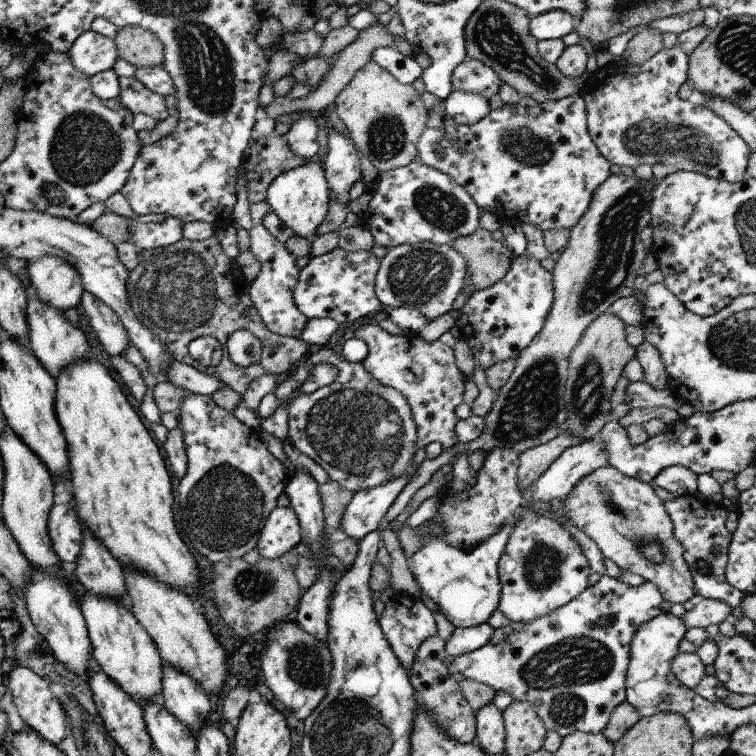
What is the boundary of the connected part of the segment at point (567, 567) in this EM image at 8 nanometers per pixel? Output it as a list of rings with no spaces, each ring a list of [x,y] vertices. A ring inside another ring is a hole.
[[[552,503],[551,507],[555,510],[546,515],[522,506],[519,511],[519,519],[499,560],[501,595],[498,609],[514,623],[537,619],[570,602],[575,596],[586,590],[588,576],[593,572],[580,545],[570,535],[570,531],[562,525],[563,518],[559,512],[562,506],[559,503]]]

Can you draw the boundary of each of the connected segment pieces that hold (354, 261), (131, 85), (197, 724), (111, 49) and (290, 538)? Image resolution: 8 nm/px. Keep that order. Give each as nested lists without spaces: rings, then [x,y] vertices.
[[[336,247],[322,256],[312,257],[299,271],[293,299],[304,316],[330,317],[338,324],[354,322],[381,310],[375,293],[375,276],[380,259],[371,251],[350,251]]]
[[[120,77],[120,102],[131,113],[144,113],[154,117],[157,122],[168,117],[164,98],[158,93],[154,94],[145,84],[136,77]]]
[[[163,664],[162,704],[193,734],[209,720],[212,710],[208,693],[201,684],[166,664]]]
[[[92,30],[74,42],[69,55],[73,65],[89,77],[112,69],[114,63],[121,61],[114,40]]]
[[[290,506],[276,507],[268,515],[255,547],[261,557],[275,559],[296,547],[302,537],[294,509]]]

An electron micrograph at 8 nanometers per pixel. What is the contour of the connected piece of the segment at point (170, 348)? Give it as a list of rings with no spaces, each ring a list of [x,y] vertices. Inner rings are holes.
[[[215,236],[193,241],[182,237],[177,243],[158,248],[142,249],[138,251],[138,264],[136,268],[129,271],[126,292],[129,293],[129,305],[132,312],[141,320],[142,324],[149,329],[154,336],[159,337],[165,344],[166,350],[179,363],[186,363],[195,369],[202,370],[204,373],[219,378],[221,382],[234,389],[238,394],[243,395],[249,384],[262,375],[274,375],[279,379],[288,375],[300,361],[310,354],[311,344],[302,340],[300,337],[283,337],[279,334],[270,332],[270,329],[263,323],[258,316],[250,298],[249,286],[251,285],[244,276],[236,259],[229,258],[222,251],[220,244]],[[240,332],[249,332],[257,339],[262,340],[261,357],[257,363],[250,367],[241,367],[234,364],[229,354],[224,351],[220,364],[215,367],[201,368],[189,353],[188,343],[201,336],[214,337],[220,344],[225,345],[229,336]]]

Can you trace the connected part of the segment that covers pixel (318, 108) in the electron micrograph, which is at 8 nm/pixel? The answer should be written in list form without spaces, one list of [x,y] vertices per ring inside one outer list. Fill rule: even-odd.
[[[374,23],[368,28],[359,31],[354,42],[351,42],[347,47],[344,47],[338,54],[333,56],[333,63],[329,66],[328,72],[322,77],[318,86],[313,91],[310,91],[303,98],[292,99],[288,95],[276,97],[275,100],[265,109],[268,117],[278,118],[284,114],[294,114],[294,112],[314,112],[322,113],[333,108],[334,102],[338,93],[352,80],[352,77],[357,73],[359,68],[368,64],[371,60],[373,50],[378,47],[395,47],[394,37],[380,23]]]

